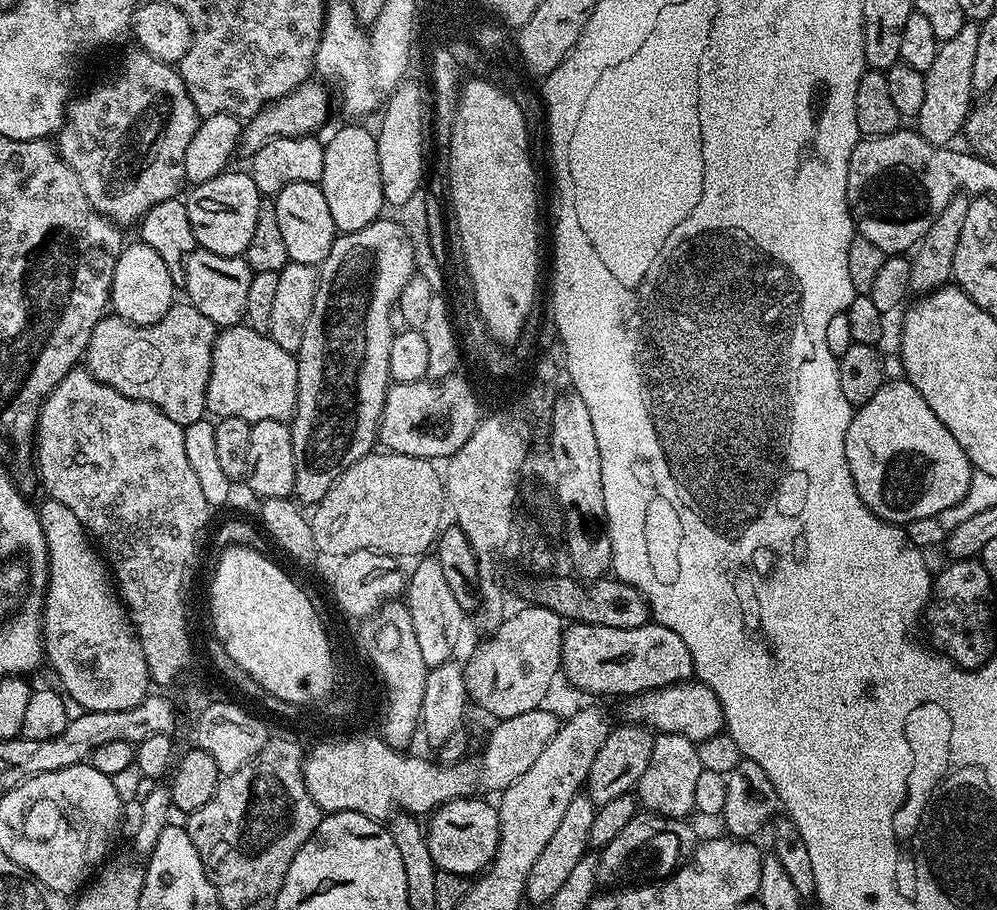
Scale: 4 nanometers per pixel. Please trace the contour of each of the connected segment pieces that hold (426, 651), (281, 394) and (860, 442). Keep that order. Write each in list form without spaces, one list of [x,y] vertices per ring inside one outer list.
[[[432,554],[417,559],[416,564],[406,576],[406,605],[409,610],[411,622],[414,625],[415,638],[421,647],[422,660],[428,668],[449,663],[453,656],[464,630],[466,613],[458,606],[446,582],[444,571],[437,557]]]
[[[244,324],[223,329],[214,342],[206,402],[207,411],[216,418],[246,418],[253,425],[263,420],[291,421],[298,402],[295,355],[282,350],[271,336],[258,334]]]
[[[907,378],[889,379],[870,398],[870,402],[859,405],[852,413],[852,421],[846,430],[846,462],[862,498],[872,513],[890,524],[908,526],[911,520],[924,520],[927,516],[937,518],[944,510],[958,505],[966,496],[973,474],[973,467],[966,458],[966,450],[958,446],[954,434],[938,422],[934,410],[926,406],[926,398],[914,390]]]

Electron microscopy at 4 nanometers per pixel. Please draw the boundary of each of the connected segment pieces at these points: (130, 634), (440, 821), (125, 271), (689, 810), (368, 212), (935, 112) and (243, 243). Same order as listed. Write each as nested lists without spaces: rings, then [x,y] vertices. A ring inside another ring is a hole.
[[[46,498],[44,499],[42,506],[39,505],[38,514],[40,525],[43,528],[43,534],[46,535],[46,542],[48,548],[48,565],[49,565],[49,577],[47,594],[44,602],[44,646],[45,657],[47,663],[51,663],[53,668],[57,671],[56,674],[62,684],[61,689],[65,692],[65,695],[71,700],[71,698],[80,706],[81,709],[89,712],[97,712],[98,710],[126,710],[132,709],[138,704],[138,702],[145,699],[148,695],[151,685],[151,677],[148,675],[148,667],[146,666],[145,655],[142,651],[142,644],[139,638],[139,633],[136,630],[135,625],[131,621],[131,617],[128,615],[123,607],[123,603],[117,594],[115,585],[113,584],[107,563],[101,556],[101,553],[95,548],[91,537],[88,532],[78,521],[73,513],[62,502],[57,500]]]
[[[476,799],[448,800],[431,813],[432,821],[427,821],[426,835],[430,846],[430,858],[434,858],[439,871],[449,872],[452,876],[476,878],[487,869],[492,859],[496,857],[496,847],[500,842],[500,813],[495,803],[487,804],[484,800]]]
[[[143,242],[125,243],[120,251],[118,262],[114,266],[114,278],[110,293],[110,308],[131,324],[157,324],[172,309],[174,285],[166,262],[155,250],[150,250]]]
[[[661,732],[655,737],[650,766],[646,766],[646,774],[642,774],[634,789],[639,803],[647,811],[669,818],[688,818],[693,815],[696,806],[694,790],[698,783],[698,774],[702,770],[696,745],[697,741],[673,732]]]
[[[348,122],[324,144],[322,178],[319,185],[330,206],[337,233],[357,232],[381,219],[386,205],[382,194],[382,174],[378,170],[378,146],[373,129],[359,128],[359,123]]]
[[[966,22],[954,38],[940,41],[938,54],[934,54],[934,62],[930,70],[924,73],[926,95],[922,101],[922,110],[914,117],[915,127],[922,138],[926,138],[937,146],[948,146],[955,136],[964,131],[964,121],[974,107],[974,93],[970,77],[974,71],[974,57],[978,47],[979,23]]]
[[[225,170],[210,182],[202,182],[186,196],[194,238],[199,247],[223,256],[243,256],[250,237],[254,235],[254,222],[258,222],[258,210],[262,194],[254,186],[254,178],[247,172]]]

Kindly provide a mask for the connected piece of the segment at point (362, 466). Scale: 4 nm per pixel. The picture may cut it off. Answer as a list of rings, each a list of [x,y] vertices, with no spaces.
[[[373,450],[343,472],[313,512],[314,542],[324,556],[339,558],[354,550],[370,550],[397,558],[420,558],[441,533],[440,519],[444,512],[446,516],[444,477],[433,461]]]

